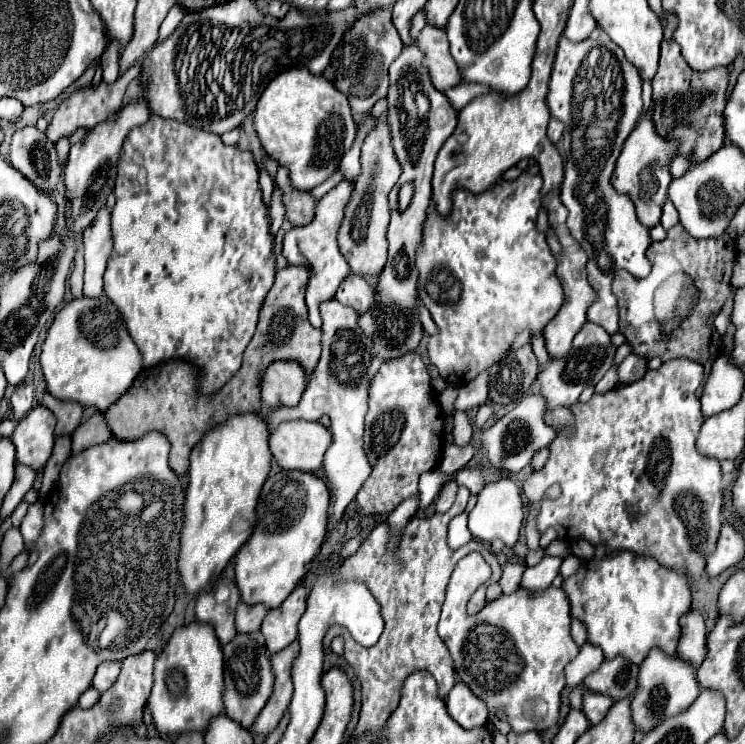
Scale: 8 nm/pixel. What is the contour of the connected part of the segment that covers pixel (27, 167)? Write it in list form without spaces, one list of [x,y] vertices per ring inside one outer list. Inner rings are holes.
[[[34,125],[20,127],[14,133],[8,161],[44,193],[54,191],[60,183],[62,163],[58,161],[56,147]]]

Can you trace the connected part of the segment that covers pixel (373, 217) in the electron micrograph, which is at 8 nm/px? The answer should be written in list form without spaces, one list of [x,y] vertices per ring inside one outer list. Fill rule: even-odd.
[[[380,115],[376,119],[374,129],[366,135],[362,143],[360,165],[362,165],[362,173],[356,177],[354,191],[344,209],[344,219],[338,229],[338,243],[352,271],[364,277],[378,277],[388,257],[388,241],[386,241],[386,227],[390,221],[388,191],[394,187],[394,183],[402,173],[402,165],[392,149],[392,135],[390,135],[390,125],[386,115]]]

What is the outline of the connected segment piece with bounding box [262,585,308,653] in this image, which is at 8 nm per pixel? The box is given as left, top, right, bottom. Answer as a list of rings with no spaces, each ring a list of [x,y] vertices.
[[[298,585],[278,609],[268,611],[262,621],[262,633],[268,653],[278,653],[298,637],[298,621],[306,611],[306,597],[306,587]]]

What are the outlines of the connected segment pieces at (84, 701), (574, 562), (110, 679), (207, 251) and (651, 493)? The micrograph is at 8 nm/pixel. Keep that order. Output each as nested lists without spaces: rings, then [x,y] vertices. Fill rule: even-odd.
[[[88,687],[88,689],[80,695],[78,705],[80,705],[80,707],[84,707],[84,709],[88,709],[88,707],[92,707],[92,705],[98,701],[98,697],[100,697],[100,693],[98,693],[94,687]]]
[[[568,555],[566,559],[564,559],[564,563],[562,563],[562,567],[560,567],[560,575],[566,579],[568,575],[574,575],[576,571],[578,571],[578,565],[580,565],[582,561],[576,557],[576,555]]]
[[[118,661],[100,663],[98,669],[96,669],[96,675],[94,675],[92,685],[102,693],[102,691],[106,691],[106,689],[110,689],[114,685],[118,673],[120,673],[120,663]]]
[[[152,115],[146,121],[146,125],[132,129],[123,143],[121,152],[114,186],[116,203],[114,211],[112,211],[114,251],[112,251],[112,257],[110,257],[106,273],[104,273],[104,291],[110,297],[110,301],[116,305],[116,309],[122,313],[122,319],[124,319],[126,329],[130,331],[130,337],[134,339],[134,343],[138,345],[138,349],[144,357],[142,359],[144,367],[152,367],[152,365],[158,365],[164,361],[180,361],[180,359],[188,361],[190,365],[196,365],[196,369],[200,373],[198,375],[200,393],[214,395],[240,369],[242,353],[256,331],[262,301],[264,301],[266,293],[270,291],[270,287],[274,283],[274,273],[276,273],[276,263],[272,257],[274,243],[270,237],[270,217],[268,217],[268,207],[262,201],[256,163],[254,163],[250,151],[242,151],[238,147],[224,145],[220,135],[216,135],[216,133],[202,131],[202,129],[196,129],[190,125],[182,125],[182,121],[164,119],[158,115]]]
[[[680,357],[680,359],[670,359],[666,363],[662,363],[656,371],[646,371],[646,375],[630,385],[618,385],[606,393],[594,393],[590,397],[590,401],[586,403],[574,403],[572,405],[572,413],[576,417],[576,435],[568,435],[568,431],[562,431],[556,435],[556,439],[550,445],[550,457],[546,461],[546,465],[540,471],[532,471],[528,475],[528,479],[524,481],[524,495],[528,497],[530,503],[540,505],[540,513],[536,517],[536,529],[540,533],[544,533],[546,529],[556,529],[560,539],[584,539],[588,543],[596,545],[604,545],[606,553],[618,553],[618,551],[632,551],[636,555],[646,555],[656,559],[658,563],[662,563],[664,567],[672,567],[678,573],[686,573],[694,579],[700,579],[706,567],[706,557],[714,551],[714,545],[718,541],[718,531],[722,527],[722,519],[720,519],[720,509],[722,509],[722,473],[720,473],[720,463],[714,457],[704,457],[696,451],[696,439],[704,421],[702,415],[702,407],[700,407],[700,399],[696,395],[696,389],[700,387],[704,377],[704,367],[698,361],[692,361],[688,357]],[[552,485],[560,487],[560,495],[558,497],[548,497],[548,489]]]

